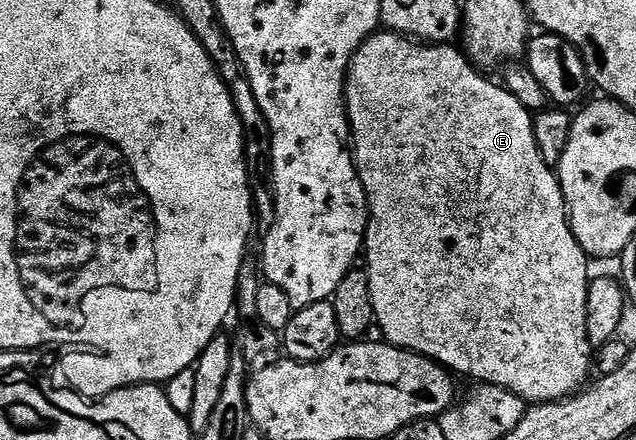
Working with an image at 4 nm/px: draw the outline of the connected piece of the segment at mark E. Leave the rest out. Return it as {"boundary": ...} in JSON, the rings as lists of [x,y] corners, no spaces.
{"boundary":[[[389,29],[379,30],[363,41],[360,49],[352,57],[350,69],[346,72],[346,115],[350,119],[350,137],[352,140],[352,154],[354,165],[358,169],[358,176],[364,185],[366,194],[366,210],[368,218],[366,220],[366,238],[364,240],[364,270],[370,282],[370,292],[372,293],[372,309],[374,310],[374,323],[382,330],[381,338],[394,347],[402,347],[406,351],[414,351],[418,355],[423,355],[436,363],[441,363],[447,371],[455,376],[471,375],[478,379],[479,384],[508,389],[508,393],[516,393],[528,405],[535,403],[555,403],[558,399],[564,399],[568,395],[575,394],[587,386],[588,380],[592,375],[592,348],[588,337],[588,325],[586,324],[586,306],[588,305],[588,289],[592,282],[590,275],[591,260],[586,251],[578,244],[576,237],[570,228],[570,216],[566,213],[566,202],[562,187],[558,183],[558,176],[555,168],[544,161],[540,153],[540,145],[536,145],[536,133],[534,132],[534,115],[512,93],[507,91],[501,82],[493,83],[490,79],[485,79],[483,72],[470,62],[469,58],[457,46],[454,45],[431,45],[421,41],[415,41],[407,36],[399,35]]]}

